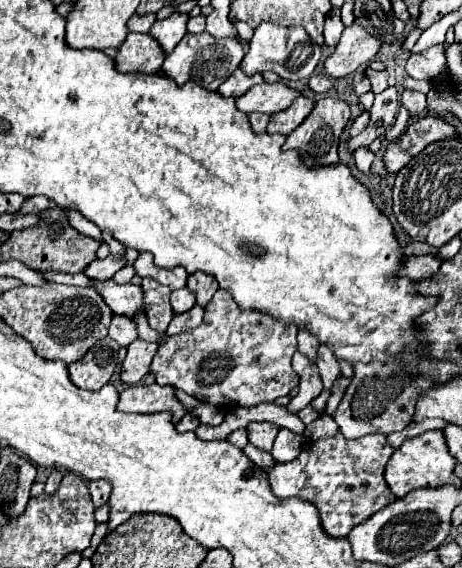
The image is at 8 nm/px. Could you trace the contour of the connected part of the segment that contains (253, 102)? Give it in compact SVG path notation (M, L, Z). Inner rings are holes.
M261 83L257 87L251 87L245 95L235 99L235 105L243 113L277 113L287 109L293 99L299 97L295 89L289 89L285 83Z

